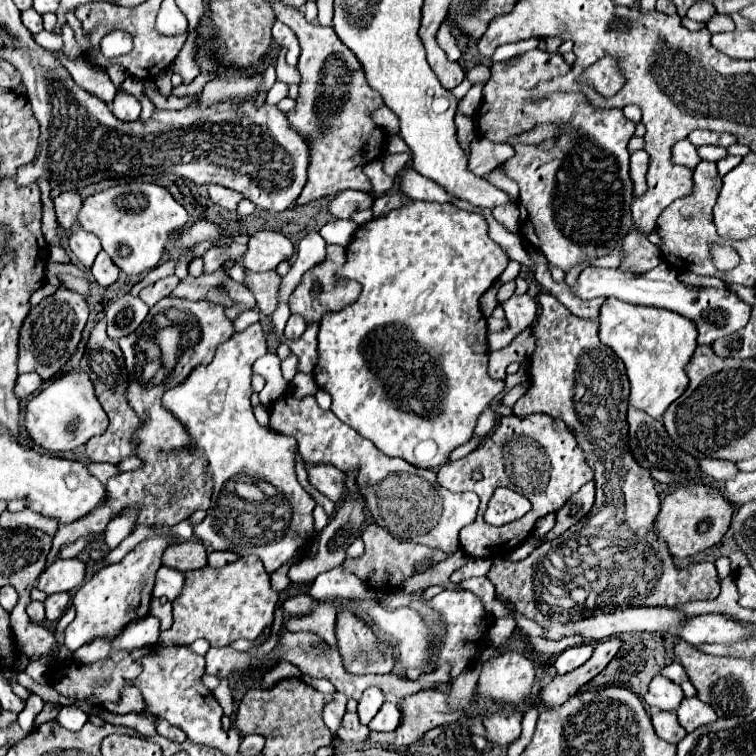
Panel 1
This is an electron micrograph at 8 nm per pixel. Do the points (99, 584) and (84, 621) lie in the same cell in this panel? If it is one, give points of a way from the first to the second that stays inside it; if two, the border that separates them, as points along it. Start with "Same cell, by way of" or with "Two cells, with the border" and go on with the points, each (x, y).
Same cell, by way of (91, 603)

